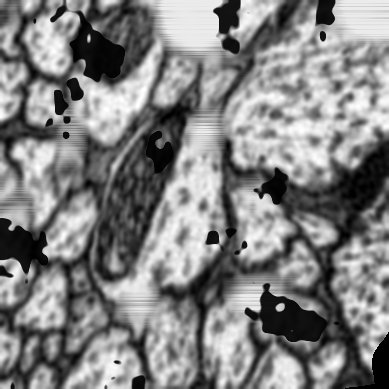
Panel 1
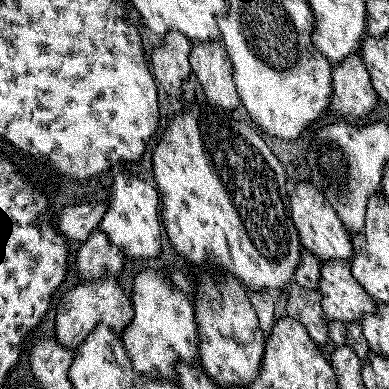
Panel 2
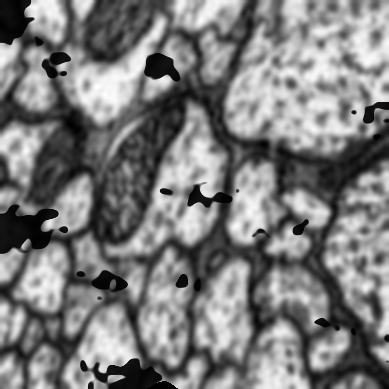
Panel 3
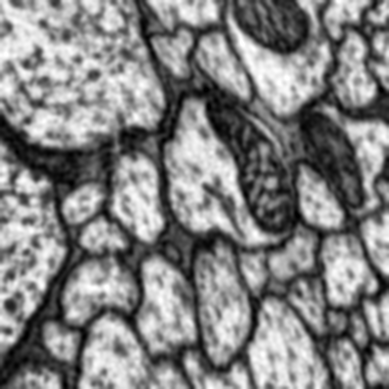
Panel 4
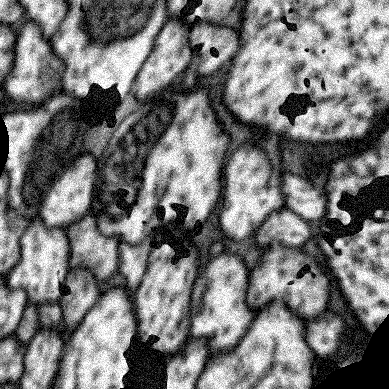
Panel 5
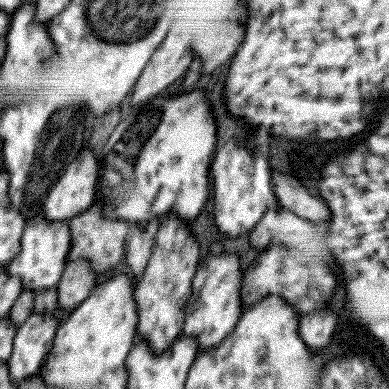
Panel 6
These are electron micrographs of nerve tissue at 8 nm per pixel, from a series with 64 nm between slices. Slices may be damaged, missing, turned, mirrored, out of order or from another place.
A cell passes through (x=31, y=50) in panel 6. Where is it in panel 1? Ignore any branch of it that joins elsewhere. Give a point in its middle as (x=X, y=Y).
(x=46, y=111)

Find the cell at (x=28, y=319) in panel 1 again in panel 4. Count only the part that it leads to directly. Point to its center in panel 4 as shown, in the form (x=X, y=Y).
(x=347, y=276)

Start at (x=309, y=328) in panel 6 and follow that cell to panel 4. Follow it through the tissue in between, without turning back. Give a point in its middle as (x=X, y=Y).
(x=63, y=345)

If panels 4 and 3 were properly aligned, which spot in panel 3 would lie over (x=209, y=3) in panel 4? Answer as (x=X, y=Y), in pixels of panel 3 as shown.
(x=179, y=3)

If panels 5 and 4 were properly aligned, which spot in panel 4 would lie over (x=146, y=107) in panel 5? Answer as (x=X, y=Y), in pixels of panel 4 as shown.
(x=242, y=107)

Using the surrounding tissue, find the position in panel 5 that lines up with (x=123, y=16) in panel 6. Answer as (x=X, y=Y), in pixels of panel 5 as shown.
(x=118, y=9)

